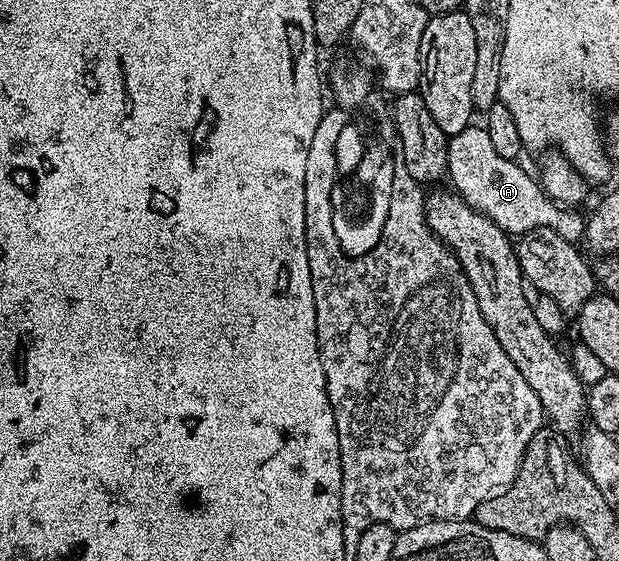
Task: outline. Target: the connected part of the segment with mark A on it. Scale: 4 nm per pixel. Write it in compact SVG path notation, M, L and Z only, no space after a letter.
M485 126L460 130L460 134L449 137L449 142L446 176L453 190L472 210L486 215L509 237L517 238L537 228L551 228L565 240L578 242L583 239L586 230L583 213L550 197L541 183L521 168L518 160L503 158L492 147L492 138L488 138Z

